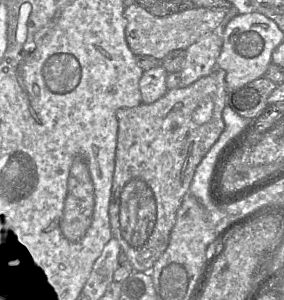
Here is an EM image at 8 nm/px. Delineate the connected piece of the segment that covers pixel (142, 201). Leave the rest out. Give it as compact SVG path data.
M216 68L187 87L168 90L153 103L141 103L117 111L118 136L109 218L112 235L134 271L150 273L166 250L177 211L190 189L196 168L224 131L223 109L227 105L227 97L226 72Z

